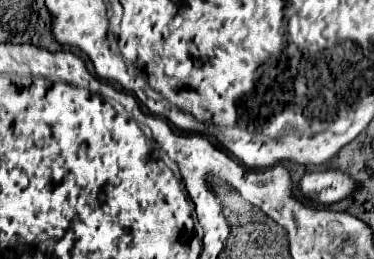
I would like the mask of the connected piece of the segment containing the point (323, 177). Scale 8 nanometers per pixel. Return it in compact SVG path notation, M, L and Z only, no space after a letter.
M323 171L323 173L305 173L299 181L299 191L303 199L311 203L331 205L341 201L353 191L355 183L349 175L341 171Z

